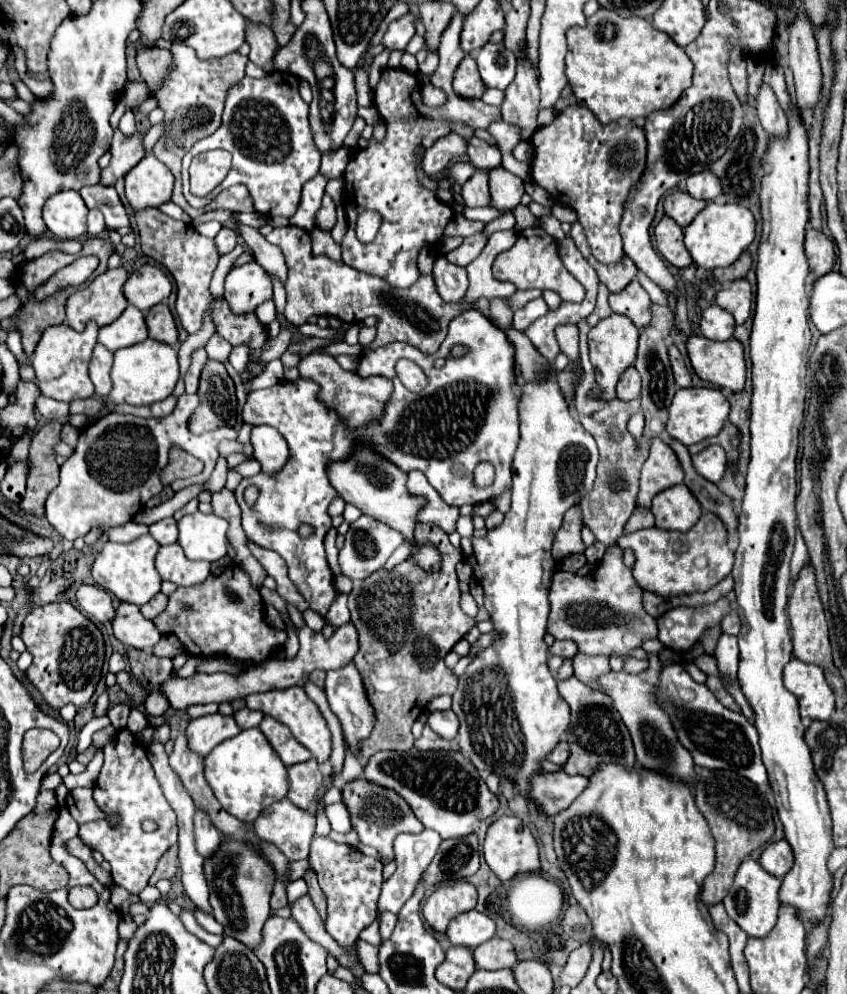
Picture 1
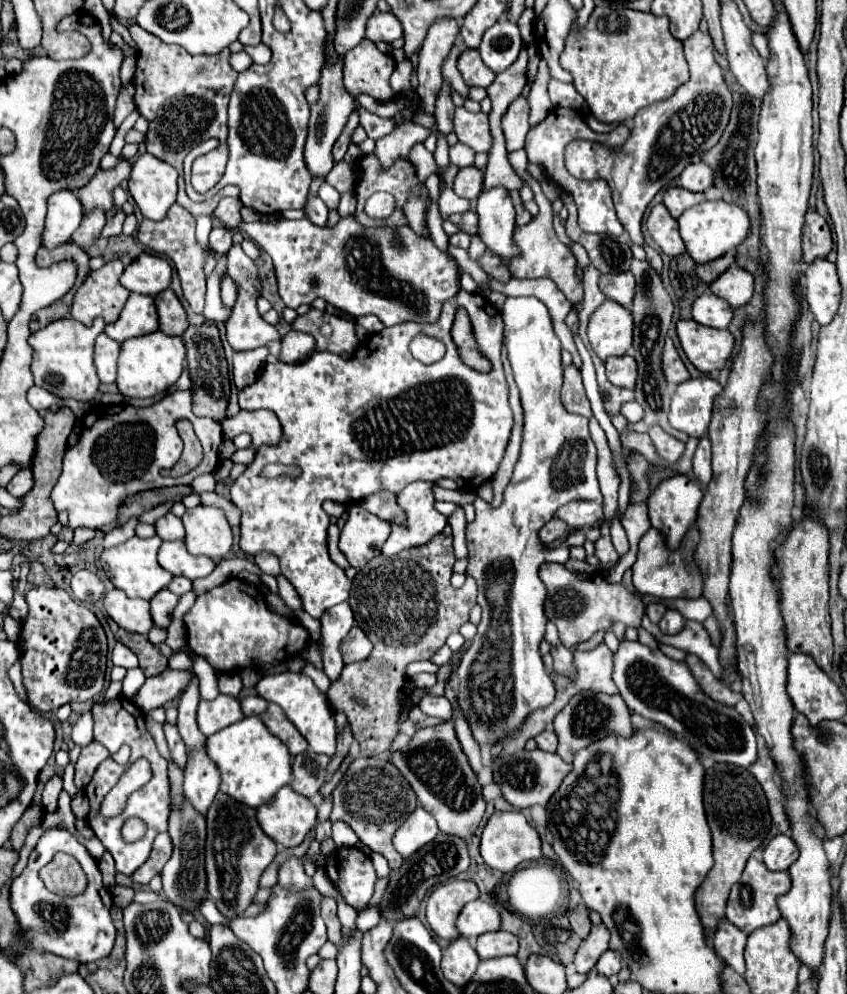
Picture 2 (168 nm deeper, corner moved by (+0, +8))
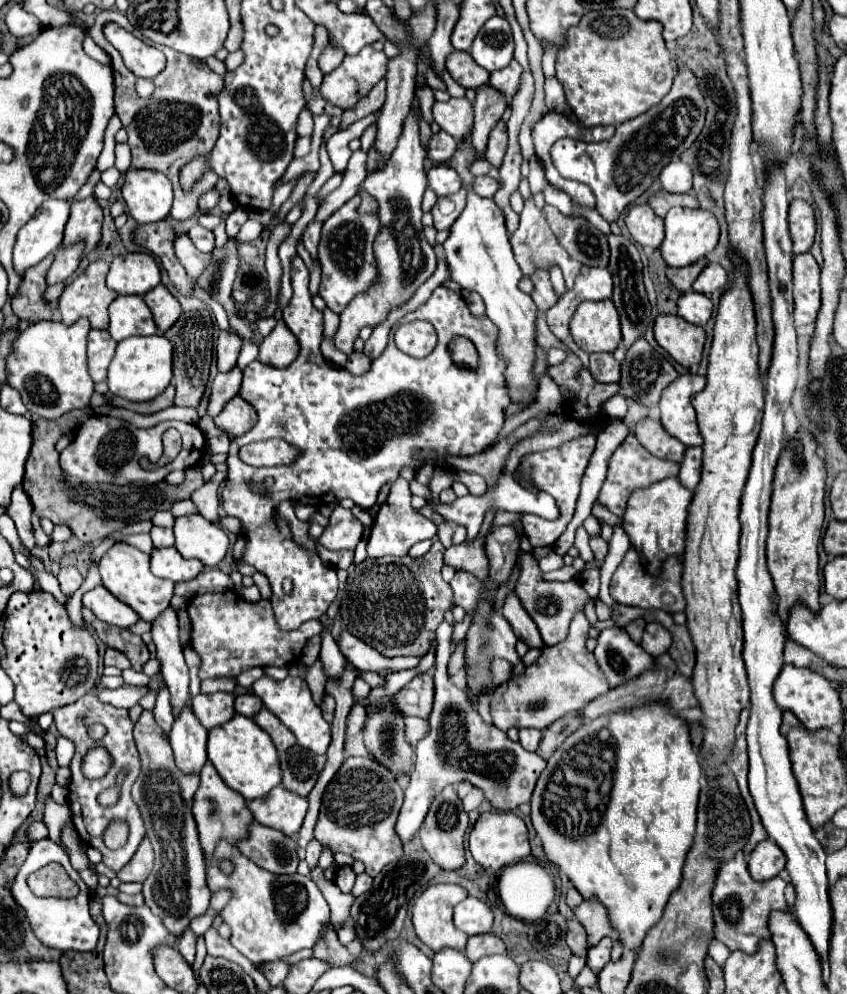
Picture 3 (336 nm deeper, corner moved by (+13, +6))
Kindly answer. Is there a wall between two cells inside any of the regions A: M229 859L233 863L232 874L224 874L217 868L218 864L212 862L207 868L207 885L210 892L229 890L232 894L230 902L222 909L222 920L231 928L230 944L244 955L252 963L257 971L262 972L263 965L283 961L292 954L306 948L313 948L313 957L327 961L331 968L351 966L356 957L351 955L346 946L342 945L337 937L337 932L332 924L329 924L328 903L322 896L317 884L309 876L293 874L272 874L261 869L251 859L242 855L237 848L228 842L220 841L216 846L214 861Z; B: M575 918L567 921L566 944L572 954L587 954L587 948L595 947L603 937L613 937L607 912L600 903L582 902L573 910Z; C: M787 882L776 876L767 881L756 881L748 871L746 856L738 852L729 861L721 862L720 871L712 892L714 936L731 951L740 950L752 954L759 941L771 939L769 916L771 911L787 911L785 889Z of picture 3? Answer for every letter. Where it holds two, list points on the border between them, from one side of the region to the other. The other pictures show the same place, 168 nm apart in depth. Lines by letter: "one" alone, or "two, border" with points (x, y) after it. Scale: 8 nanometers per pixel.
A: two, border (327, 922), (320, 931), (320, 936), (313, 944), (313, 947)
B: two, border (574, 918), (586, 933), (586, 944), (588, 947)
C: one

